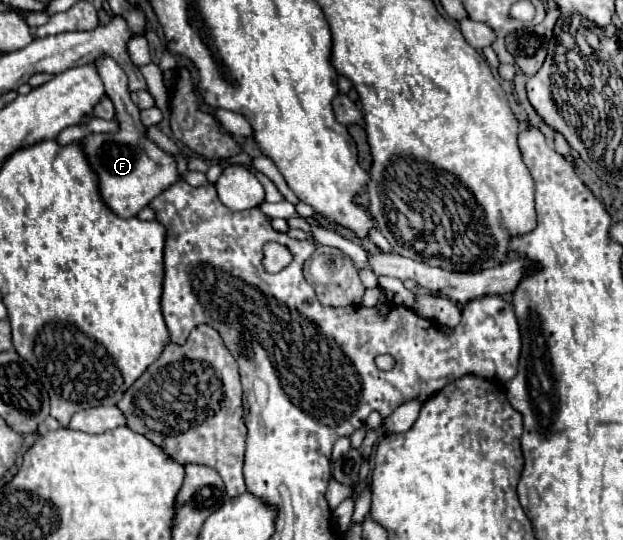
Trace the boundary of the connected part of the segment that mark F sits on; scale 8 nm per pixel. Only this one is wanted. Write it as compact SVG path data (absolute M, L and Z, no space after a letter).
M103 57L95 61L95 65L99 67L105 93L114 104L119 131L87 135L83 139L85 153L93 171L99 175L99 189L103 201L119 217L135 217L145 205L149 205L157 195L161 195L161 191L169 189L179 179L177 161L171 153L163 151L147 137L147 127L139 119L139 109L129 99L125 71L111 57Z

